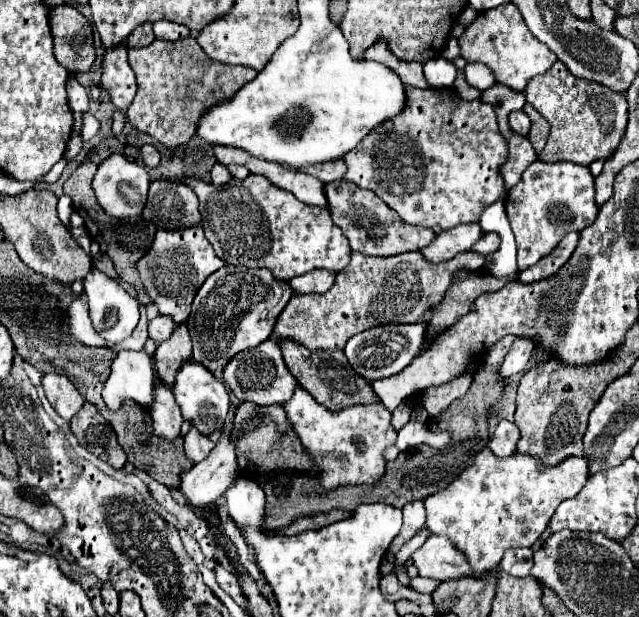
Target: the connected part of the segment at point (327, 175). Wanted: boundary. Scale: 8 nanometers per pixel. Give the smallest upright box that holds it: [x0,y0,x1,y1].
[302,159,346,183]

